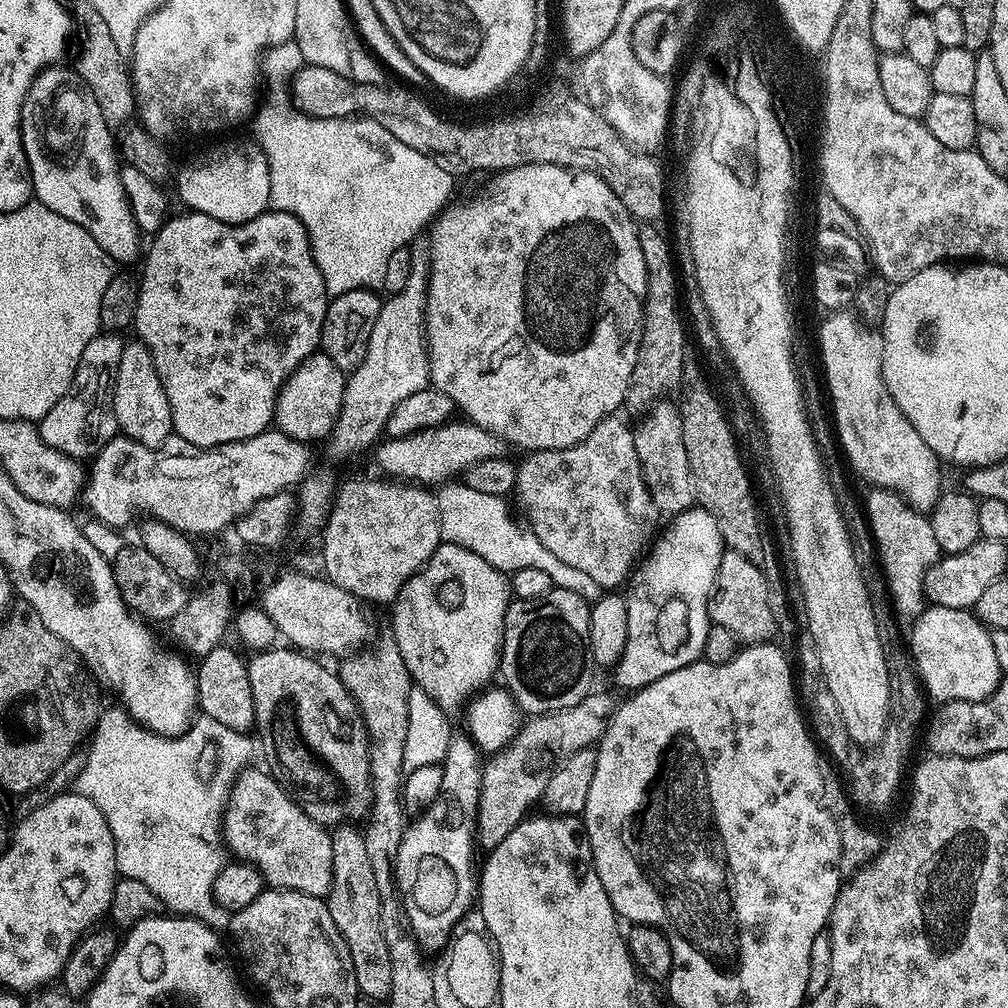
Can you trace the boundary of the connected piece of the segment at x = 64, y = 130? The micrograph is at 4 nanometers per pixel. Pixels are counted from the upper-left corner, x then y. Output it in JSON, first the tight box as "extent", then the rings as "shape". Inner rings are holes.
{"extent":[20,66,142,266],"shape":[[[64,66],[43,68],[28,88],[27,103],[30,105],[30,111],[27,113],[26,123],[23,125],[20,137],[24,143],[24,152],[28,155],[28,169],[32,175],[32,191],[35,199],[39,203],[46,205],[50,210],[54,210],[54,214],[62,214],[62,218],[70,218],[70,222],[78,222],[78,226],[82,226],[82,230],[86,230],[90,234],[90,238],[94,238],[94,242],[98,242],[98,246],[102,246],[102,250],[106,250],[106,254],[113,262],[120,266],[128,266],[128,263],[136,255],[138,255],[137,257],[141,255],[142,244],[140,248],[140,239],[142,239],[142,236],[134,222],[132,211],[128,209],[128,199],[122,190],[122,178],[120,177],[122,164],[118,159],[118,149],[114,143],[113,129],[102,118],[102,110],[98,110],[98,102],[94,102],[94,94],[90,94],[86,82],[82,82],[80,75],[71,67],[60,67]]]}

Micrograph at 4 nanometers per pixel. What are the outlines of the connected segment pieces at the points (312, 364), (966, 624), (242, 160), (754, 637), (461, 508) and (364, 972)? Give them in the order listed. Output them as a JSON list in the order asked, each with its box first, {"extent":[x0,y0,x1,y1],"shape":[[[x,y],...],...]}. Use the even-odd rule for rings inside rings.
[{"extent":[275,351,346,441],"shape":[[[315,351],[292,371],[276,403],[275,427],[290,438],[327,441],[344,405],[346,374],[322,351]]]},{"extent":[910,604,1002,702],"shape":[[[937,604],[925,607],[915,617],[910,640],[910,656],[918,673],[923,691],[936,702],[949,700],[986,700],[989,694],[1000,685],[1002,673],[998,666],[998,657],[994,654],[992,633],[980,623],[980,617],[967,608],[947,608]]]},{"extent":[176,139,270,224],"shape":[[[251,139],[236,144],[233,148],[224,148],[212,161],[204,160],[201,164],[188,164],[176,176],[176,188],[185,200],[187,207],[194,212],[201,212],[210,218],[218,218],[227,224],[241,224],[261,216],[270,208],[270,166],[266,154],[260,145]]]},{"extent":[708,551,777,645],"shape":[[[725,551],[718,562],[712,595],[708,597],[708,619],[712,624],[730,630],[730,634],[745,645],[771,641],[777,635],[777,630],[770,612],[767,580],[764,577],[763,567],[742,558],[742,554]]]},{"extent":[435,482,602,602],"shape":[[[450,482],[435,493],[440,515],[440,538],[445,544],[457,544],[474,554],[478,558],[486,558],[490,566],[498,571],[511,574],[518,570],[526,570],[526,566],[534,566],[534,570],[543,570],[550,574],[553,585],[565,588],[578,594],[589,602],[597,600],[602,594],[598,582],[594,578],[582,574],[582,570],[574,570],[574,566],[566,566],[566,562],[558,562],[542,542],[532,532],[531,527],[519,524],[512,517],[505,497],[494,497],[492,494],[482,494],[474,490],[465,482]]]},{"extent":[326,826,390,1001],"shape":[[[342,826],[331,833],[334,846],[334,878],[326,903],[338,934],[350,950],[350,962],[354,962],[354,978],[358,978],[361,997],[387,1001],[390,984],[390,950],[386,950],[386,934],[382,934],[382,910],[378,898],[378,885],[374,883],[374,870],[366,854],[366,842],[359,831]]]}]

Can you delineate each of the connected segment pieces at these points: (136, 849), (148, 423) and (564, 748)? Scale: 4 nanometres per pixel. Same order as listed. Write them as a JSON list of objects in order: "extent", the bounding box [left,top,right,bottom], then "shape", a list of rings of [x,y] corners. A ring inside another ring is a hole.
[{"extent":[74,707,254,930],"shape":[[[105,707],[101,711],[100,719],[97,720],[95,729],[90,736],[92,749],[86,752],[84,768],[74,781],[75,791],[79,792],[81,796],[90,798],[94,802],[94,806],[98,806],[98,810],[102,810],[102,814],[110,826],[110,834],[114,838],[116,871],[121,877],[134,878],[134,882],[144,883],[150,891],[158,894],[158,898],[164,903],[164,907],[169,913],[177,916],[190,916],[192,919],[201,920],[206,926],[217,930],[227,929],[232,923],[233,913],[222,907],[216,901],[216,895],[214,894],[214,882],[226,863],[226,857],[224,857],[224,852],[226,856],[226,844],[222,839],[222,821],[226,809],[229,807],[233,789],[237,786],[237,780],[241,773],[249,767],[250,761],[248,759],[252,756],[252,744],[254,748],[253,737],[251,740],[251,735],[238,730],[230,730],[230,726],[222,726],[222,722],[214,722],[214,718],[203,714],[197,715],[188,725],[188,730],[183,732],[181,736],[159,736],[156,732],[141,726],[123,707],[115,707]]]},{"extent":[114,343,173,448],"shape":[[[125,343],[122,362],[118,362],[118,378],[114,386],[114,414],[117,429],[129,440],[147,448],[159,448],[173,435],[170,402],[158,378],[154,358],[145,344]]]},{"extent":[475,691,614,850],"shape":[[[593,691],[582,702],[578,702],[569,708],[559,708],[556,712],[547,712],[545,716],[533,716],[517,732],[515,739],[503,750],[487,757],[488,765],[483,765],[480,773],[480,797],[478,798],[478,810],[476,811],[476,835],[475,839],[484,847],[491,850],[500,845],[529,815],[532,803],[543,797],[548,791],[548,783],[554,772],[566,763],[574,753],[583,748],[593,747],[603,737],[608,729],[608,721],[612,719],[614,703],[604,692]]]}]

